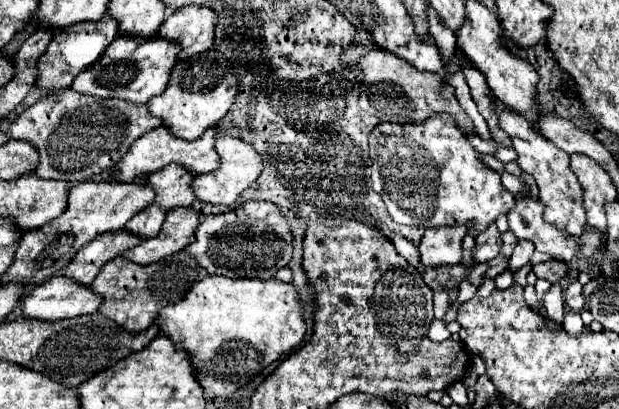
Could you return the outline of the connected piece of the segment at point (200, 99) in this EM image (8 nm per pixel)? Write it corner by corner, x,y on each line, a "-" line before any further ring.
204,51
196,57
188,57
178,61
172,67
170,81
158,97
152,97
152,101
146,103
148,111
162,119
164,127
184,141
196,141
202,137
202,133
210,127
214,127
234,103
238,91
238,81
232,73
232,65
216,51

